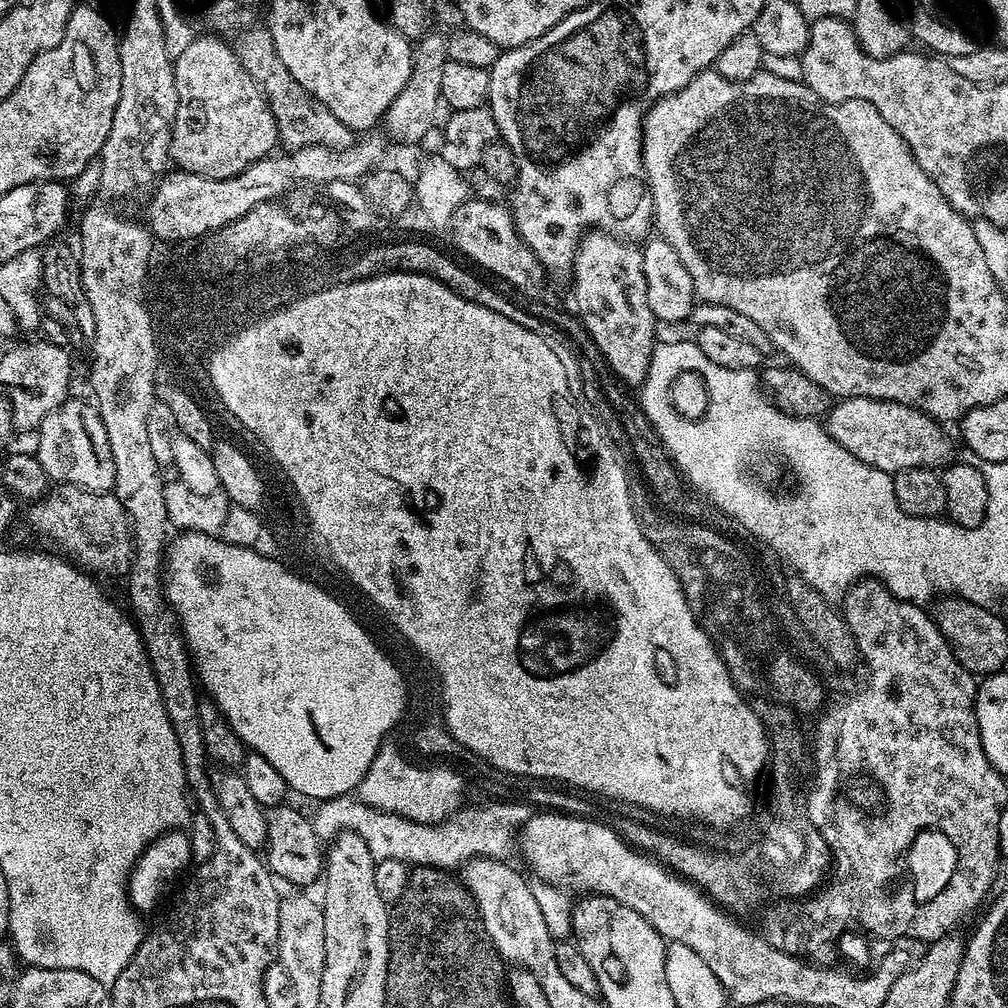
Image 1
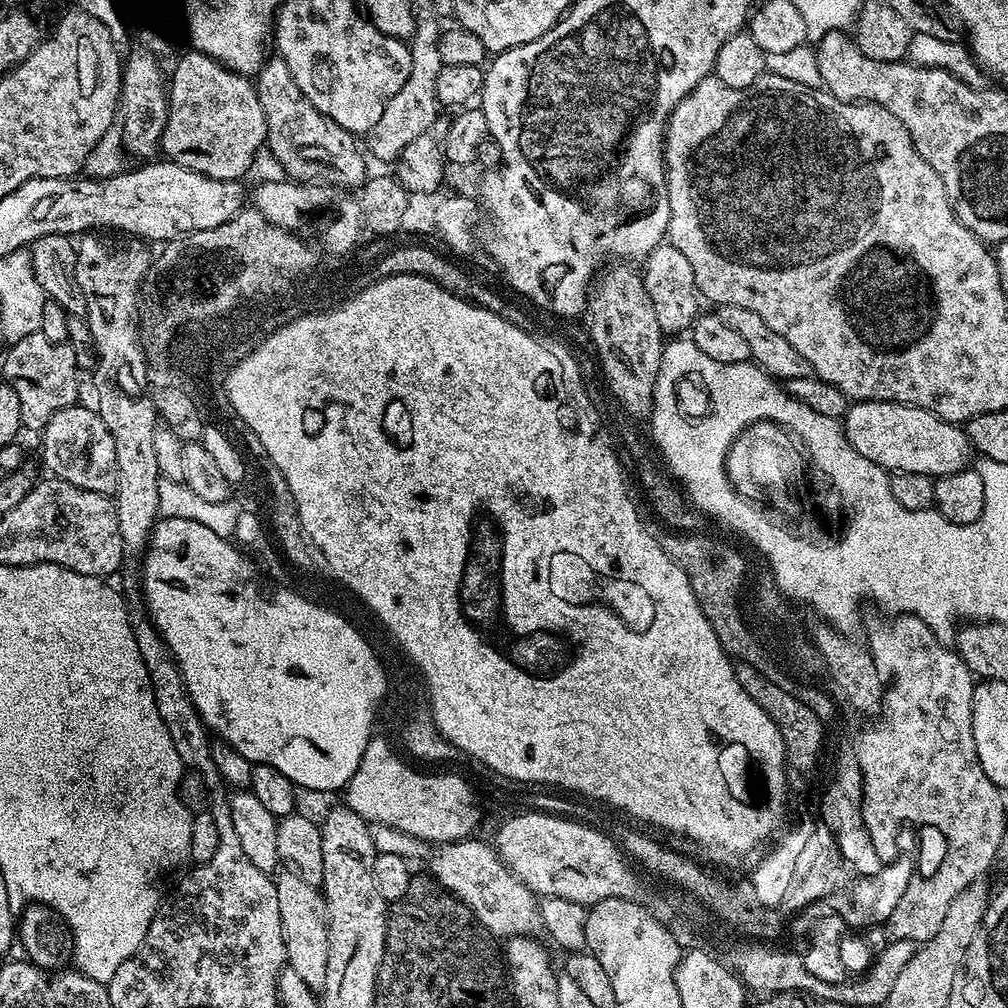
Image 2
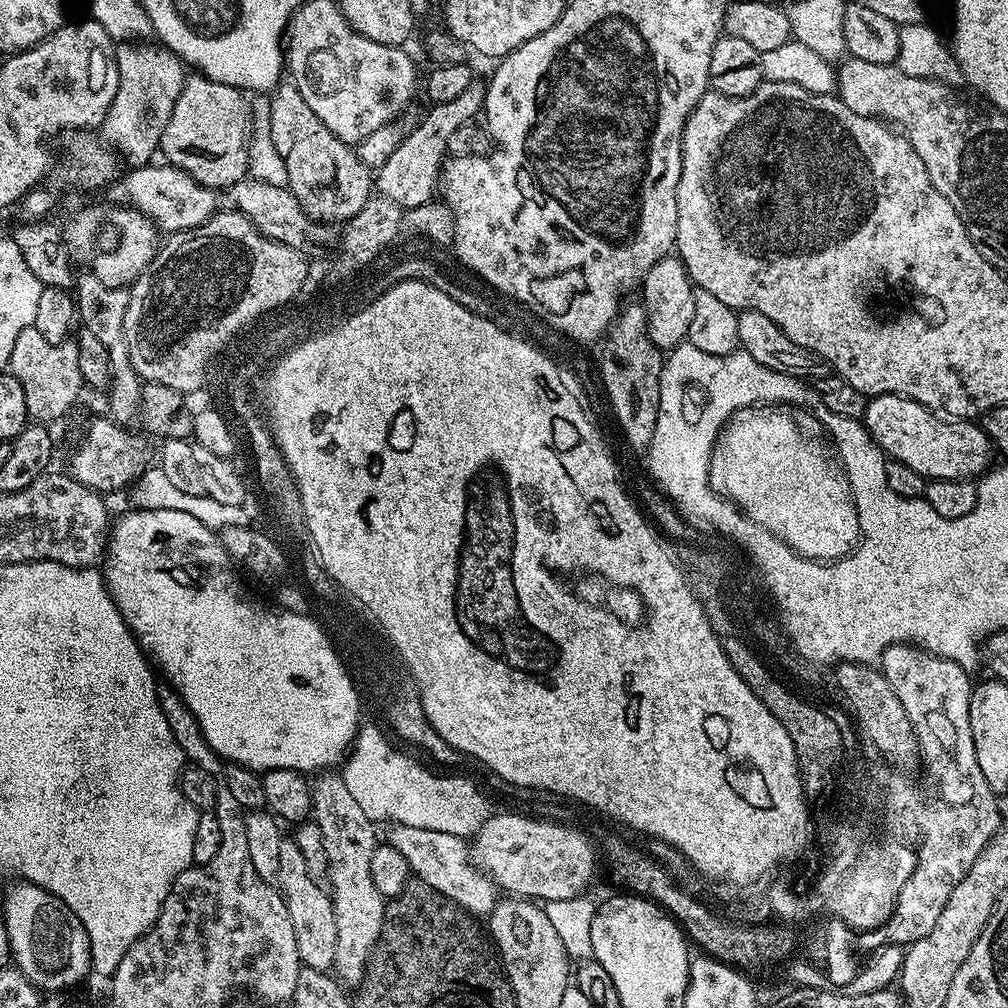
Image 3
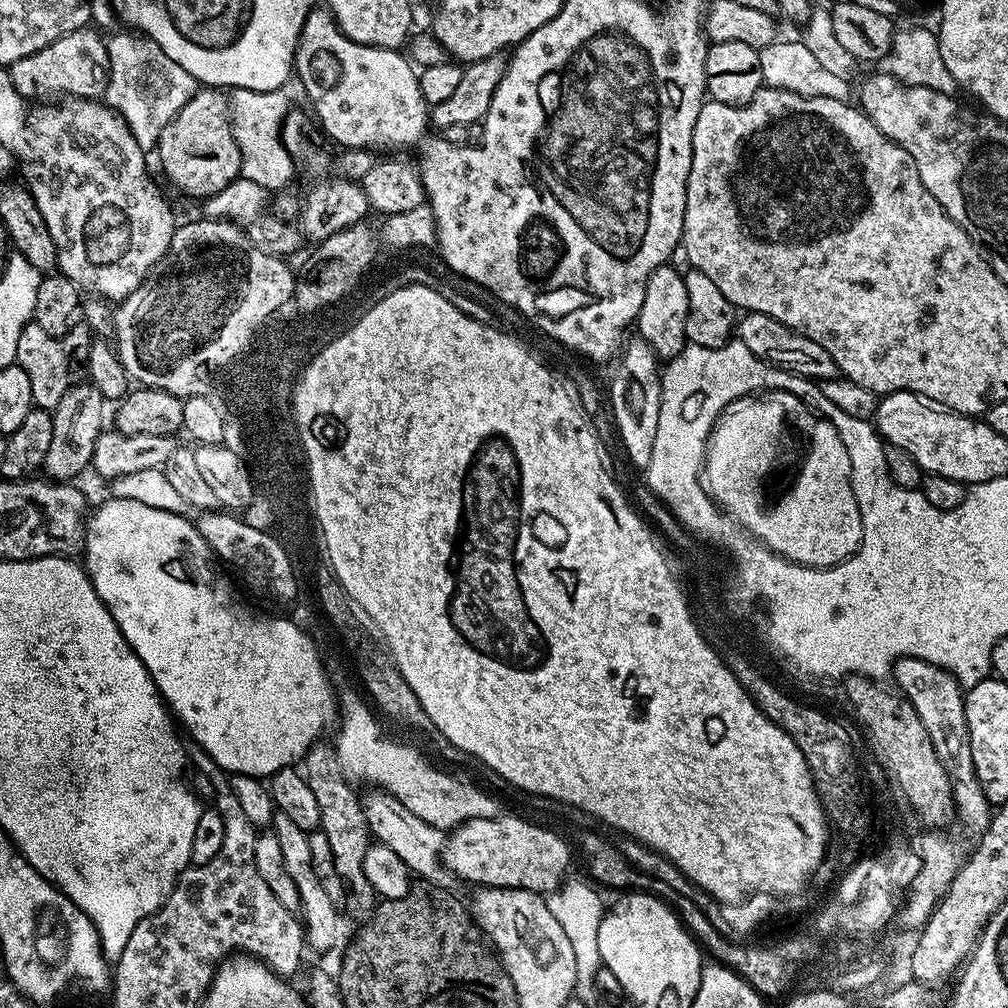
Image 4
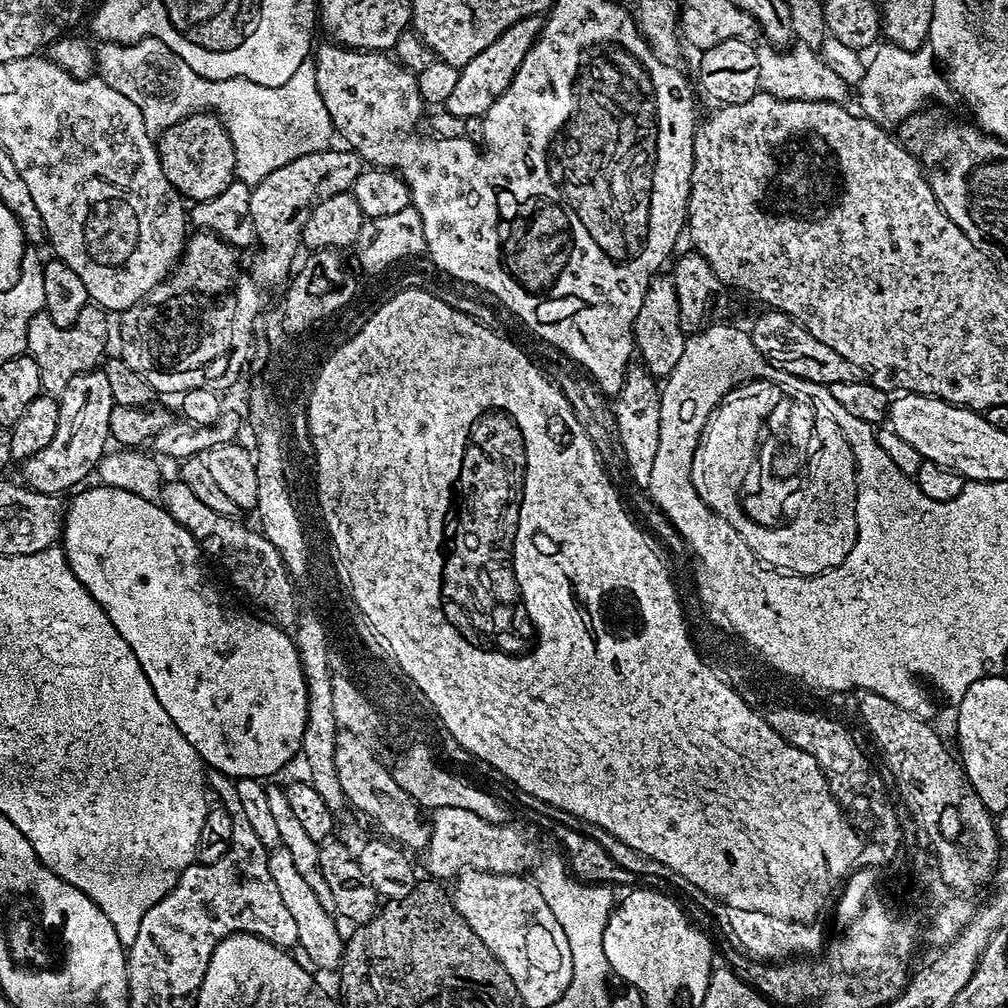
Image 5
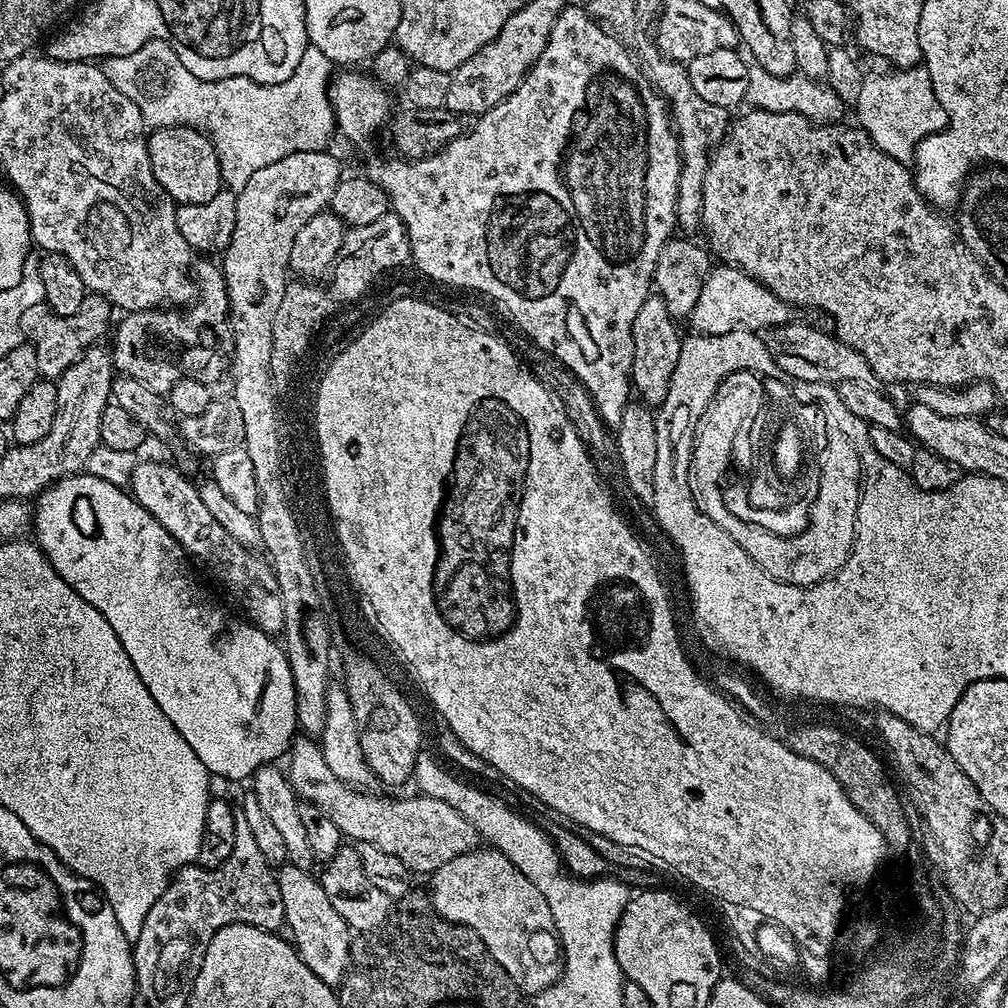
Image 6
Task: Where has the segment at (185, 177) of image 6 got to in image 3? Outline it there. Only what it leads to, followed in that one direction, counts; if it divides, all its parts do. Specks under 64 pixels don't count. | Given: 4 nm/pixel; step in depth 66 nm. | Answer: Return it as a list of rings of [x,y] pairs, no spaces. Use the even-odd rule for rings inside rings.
[[[189,75],[180,90],[180,97],[174,102],[174,110],[164,122],[164,130],[160,133],[159,151],[162,156],[164,152],[163,159],[190,174],[190,178],[194,178],[202,186],[213,190],[226,190],[230,185],[245,179],[248,176],[250,112],[248,116],[248,104],[244,101],[244,96],[241,89],[214,82],[209,76]]]

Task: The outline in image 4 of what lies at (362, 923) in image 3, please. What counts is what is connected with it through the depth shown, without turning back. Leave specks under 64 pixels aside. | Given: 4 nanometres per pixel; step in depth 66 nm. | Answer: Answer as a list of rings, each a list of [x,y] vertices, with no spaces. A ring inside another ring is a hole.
[[[317,742],[311,750],[299,761],[298,770],[302,778],[306,778],[306,786],[314,794],[320,811],[319,831],[326,834],[330,842],[332,865],[337,877],[348,883],[352,896],[362,907],[371,909],[374,904],[374,893],[370,882],[366,882],[366,874],[362,870],[362,858],[366,858],[366,850],[370,843],[370,833],[361,797],[356,792],[350,780],[344,776],[342,766],[339,765],[338,754],[331,743]]]

